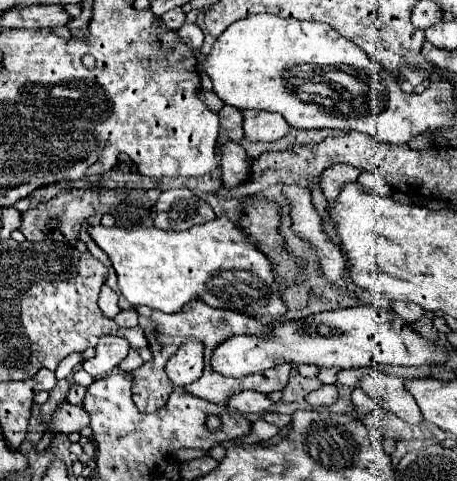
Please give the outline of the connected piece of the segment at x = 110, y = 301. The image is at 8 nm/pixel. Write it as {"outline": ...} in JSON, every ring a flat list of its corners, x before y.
{"outline":[[103,285,101,287,101,295,99,295,99,309,107,315,107,317,115,317,119,313,119,307,117,307,117,295,111,287]]}

